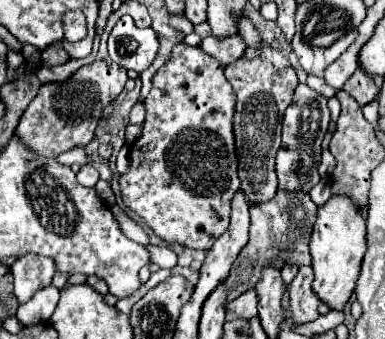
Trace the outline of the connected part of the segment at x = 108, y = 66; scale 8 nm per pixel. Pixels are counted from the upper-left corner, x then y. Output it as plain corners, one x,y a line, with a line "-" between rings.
106,39
100,43
96,61
76,71
76,75
66,83
46,83
38,89
34,101
26,107
22,121
18,123
16,137
36,155
56,157
78,145
88,145
94,139
94,129
102,117
106,105
110,105
124,89
128,81
126,69
110,61

